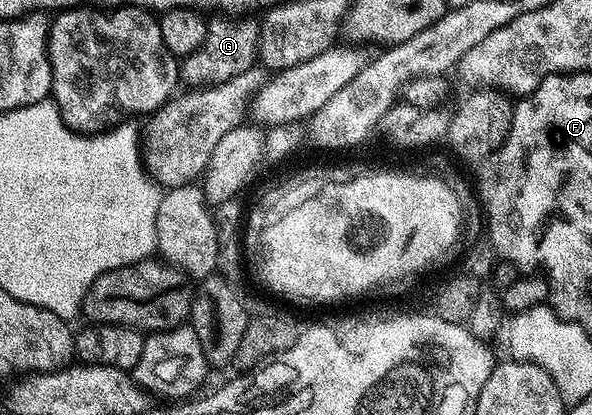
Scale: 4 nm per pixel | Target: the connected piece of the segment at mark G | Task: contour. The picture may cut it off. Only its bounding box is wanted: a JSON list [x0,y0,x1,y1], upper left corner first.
[180,16,259,88]

